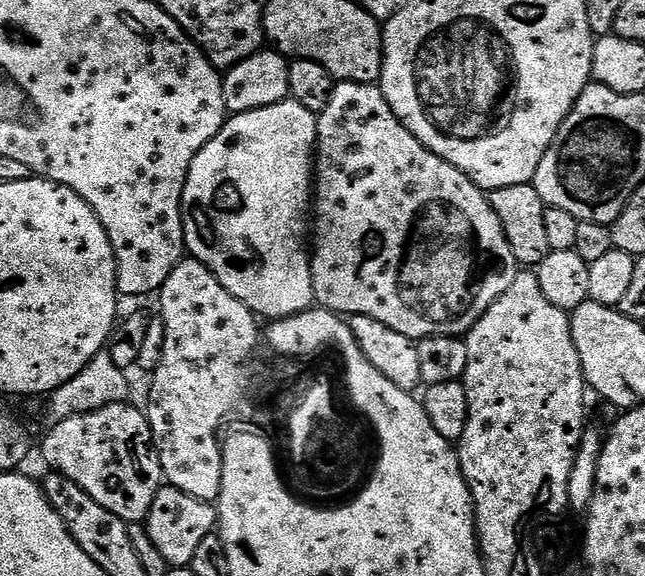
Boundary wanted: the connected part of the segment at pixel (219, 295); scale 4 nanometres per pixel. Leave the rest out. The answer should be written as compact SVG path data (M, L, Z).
M191 258L181 260L179 266L170 274L170 278L166 278L166 282L160 287L158 299L160 299L160 308L164 311L162 319L165 324L165 344L161 352L161 362L150 376L152 378L152 389L148 392L146 415L152 431L152 441L156 447L158 462L162 462L164 479L171 487L182 490L182 494L190 494L199 500L216 502L219 501L220 491L222 490L222 454L224 453L222 436L219 436L216 431L225 423L224 408L228 408L228 404L232 404L236 364L240 364L240 360L244 360L244 356L248 356L248 352L252 352L252 344L262 344L262 328L260 332L259 326L256 325L258 323L256 313L249 310L242 302L238 302L238 298L234 298L234 294L230 294L230 290L226 290L226 286L222 286L214 273L200 260Z

